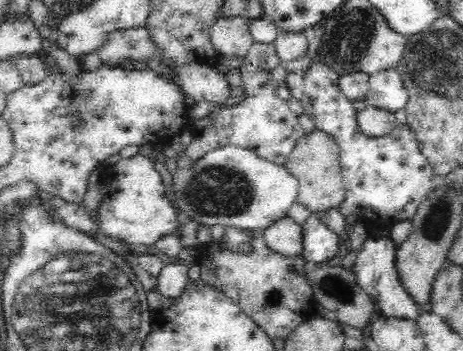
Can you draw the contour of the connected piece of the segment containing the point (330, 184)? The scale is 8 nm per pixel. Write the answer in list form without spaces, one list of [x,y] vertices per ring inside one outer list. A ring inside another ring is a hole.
[[[318,129],[304,133],[294,145],[284,166],[298,180],[297,202],[313,215],[316,216],[320,211],[337,209],[343,202],[345,187],[340,173],[339,147],[331,135]]]

